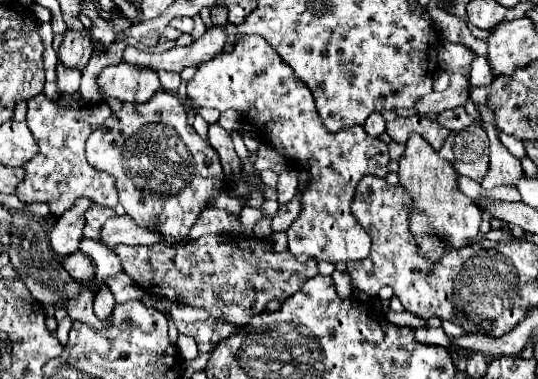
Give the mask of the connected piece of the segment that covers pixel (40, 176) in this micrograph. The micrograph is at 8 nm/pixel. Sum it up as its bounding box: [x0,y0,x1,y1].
[16,93,118,215]

